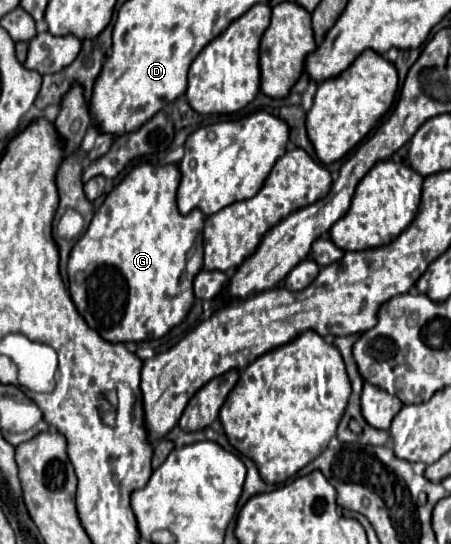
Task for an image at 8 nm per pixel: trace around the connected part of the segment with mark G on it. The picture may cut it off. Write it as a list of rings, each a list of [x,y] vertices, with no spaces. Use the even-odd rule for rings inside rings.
[[[142,163],[134,167],[124,181],[108,193],[86,233],[72,247],[68,259],[70,297],[88,327],[110,343],[160,339],[172,327],[180,325],[194,305],[192,279],[202,271],[204,215],[200,211],[180,215],[176,207],[178,183],[180,171],[176,165]]]

